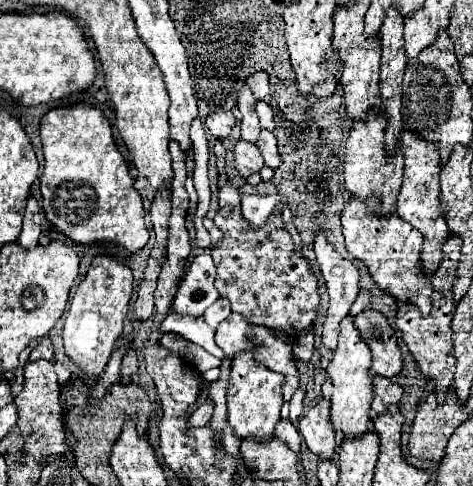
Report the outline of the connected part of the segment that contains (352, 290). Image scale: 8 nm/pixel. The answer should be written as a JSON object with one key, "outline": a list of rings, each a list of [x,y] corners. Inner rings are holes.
{"outline":[[[317,235],[315,239],[315,255],[317,255],[317,263],[321,267],[321,275],[327,283],[327,291],[329,291],[329,309],[327,309],[327,315],[325,315],[325,323],[323,323],[323,335],[321,335],[321,341],[323,345],[329,349],[329,351],[335,351],[337,347],[337,335],[339,335],[339,323],[343,317],[349,315],[349,309],[359,293],[359,273],[357,273],[357,267],[343,259],[329,243],[323,235]]]}

